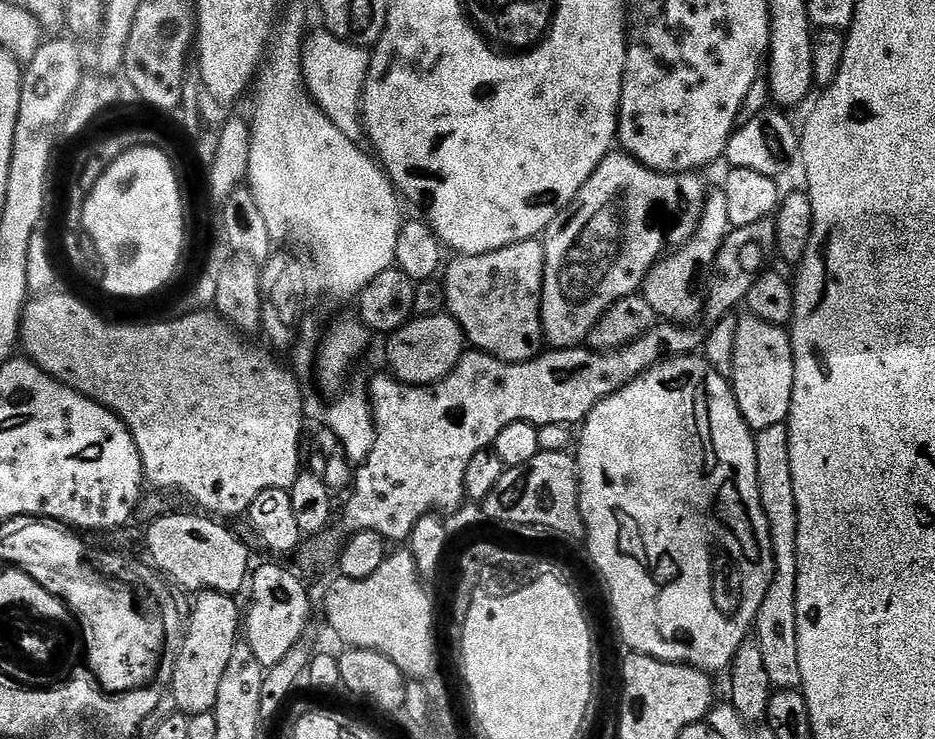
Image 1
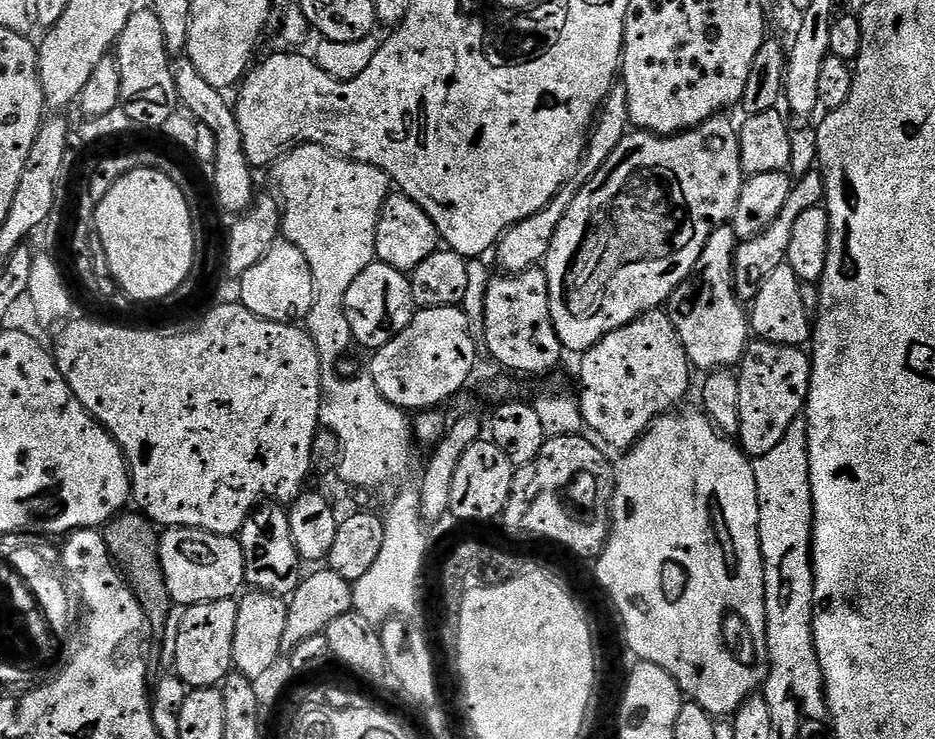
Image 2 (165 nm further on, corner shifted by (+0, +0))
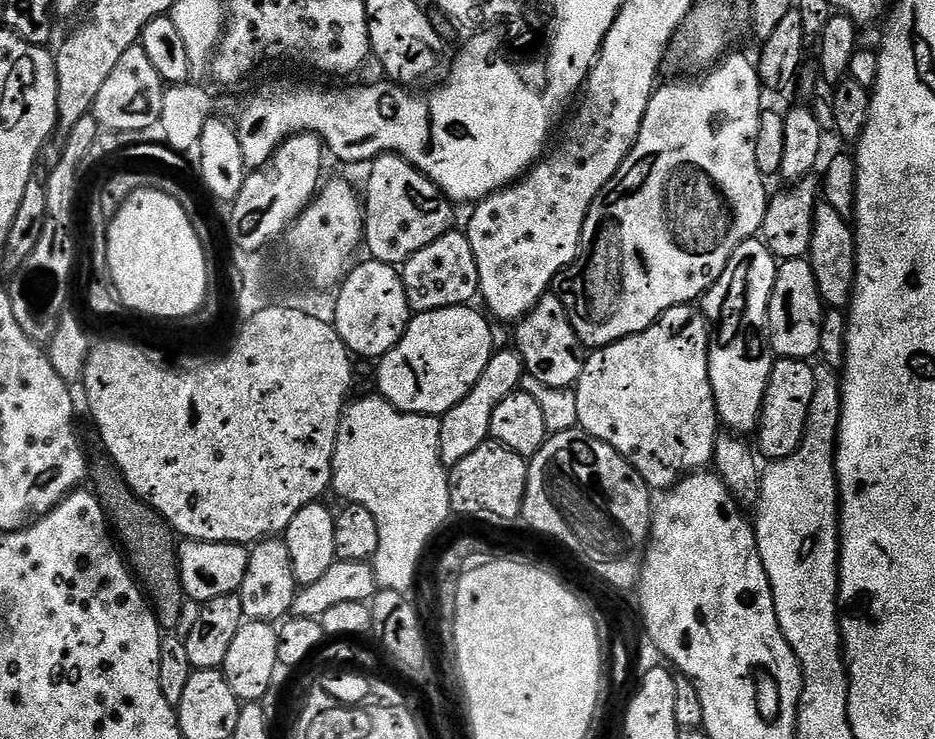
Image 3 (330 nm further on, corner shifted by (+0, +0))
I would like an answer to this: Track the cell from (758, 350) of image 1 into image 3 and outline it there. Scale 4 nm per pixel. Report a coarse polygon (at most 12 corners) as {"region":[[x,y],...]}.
{"region":[[809,361],[773,363],[758,425],[765,461],[798,450],[814,402]]}

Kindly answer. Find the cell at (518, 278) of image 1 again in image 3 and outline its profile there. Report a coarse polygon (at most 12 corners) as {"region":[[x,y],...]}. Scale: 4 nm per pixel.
{"region":[[559,298],[515,328],[525,373],[572,388],[586,352]]}

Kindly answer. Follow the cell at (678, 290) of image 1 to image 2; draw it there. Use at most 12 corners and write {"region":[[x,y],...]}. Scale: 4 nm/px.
{"region":[[716,228],[666,311],[693,369],[739,365],[736,231]]}

